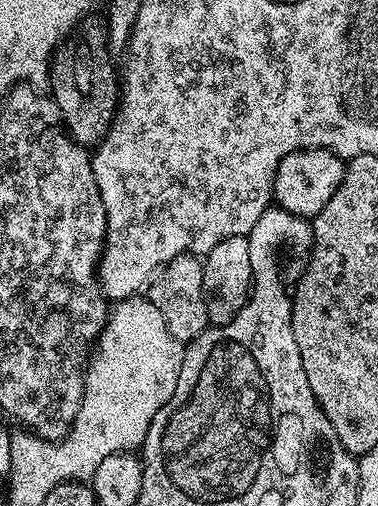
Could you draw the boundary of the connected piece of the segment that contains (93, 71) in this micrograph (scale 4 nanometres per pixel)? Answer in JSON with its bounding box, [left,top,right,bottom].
[46,25,122,148]

